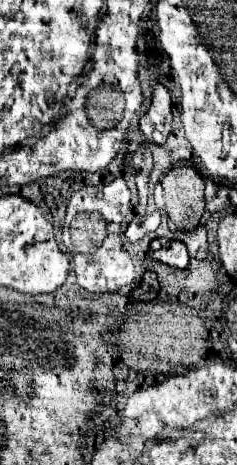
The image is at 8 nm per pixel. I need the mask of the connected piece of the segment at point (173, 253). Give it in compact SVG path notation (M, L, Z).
M159 238L161 246L157 250L151 250L151 256L167 266L173 266L173 268L187 268L189 266L189 254L187 254L187 248L183 242L179 240L165 240L165 238Z

